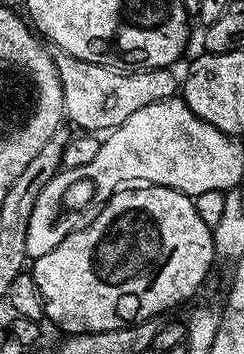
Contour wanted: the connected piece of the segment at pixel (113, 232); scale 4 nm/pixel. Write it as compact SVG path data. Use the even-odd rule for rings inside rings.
M134 185L112 194L86 226L78 225L47 256L32 259L31 273L45 305L45 318L66 335L107 332L133 322L156 319L181 306L201 285L215 263L213 231L195 212L190 195L166 186Z

